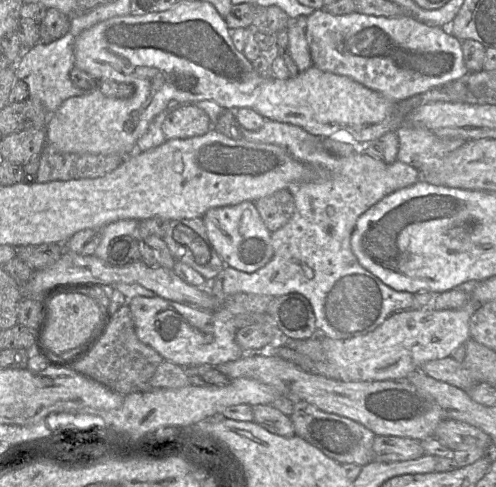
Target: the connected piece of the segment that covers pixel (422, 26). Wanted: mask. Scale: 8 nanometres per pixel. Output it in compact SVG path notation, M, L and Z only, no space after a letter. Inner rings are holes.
M324 9L314 10L314 12L307 17L306 38L309 45L313 65L319 70L347 76L395 103L401 102L418 94L422 94L431 89L448 85L461 79L469 73L463 59L463 52L461 47L462 42L453 36L446 28L442 28L437 25L427 25L411 15L403 15L401 17L382 17L359 14L356 12L347 15L333 15L326 12Z

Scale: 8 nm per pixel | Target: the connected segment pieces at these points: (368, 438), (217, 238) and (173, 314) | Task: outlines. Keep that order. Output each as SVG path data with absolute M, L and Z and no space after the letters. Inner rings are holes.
M296 401L290 416L295 434L318 448L339 464L365 466L374 461L373 442L376 435L349 418L323 412L306 401Z
M244 201L232 206L211 208L202 219L210 242L226 265L252 273L265 266L273 257L271 232L253 202Z
M136 296L127 303L130 307L138 339L157 351L164 360L182 367L218 366L236 361L245 354L237 344L236 317L222 306L217 310L204 310L159 296Z

